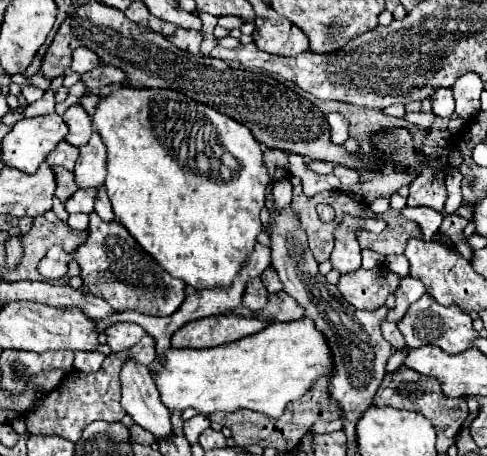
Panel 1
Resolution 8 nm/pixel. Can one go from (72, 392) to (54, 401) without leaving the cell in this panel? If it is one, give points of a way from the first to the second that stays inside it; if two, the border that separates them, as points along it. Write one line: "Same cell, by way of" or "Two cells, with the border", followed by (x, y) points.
Same cell, by way of (64, 398)

